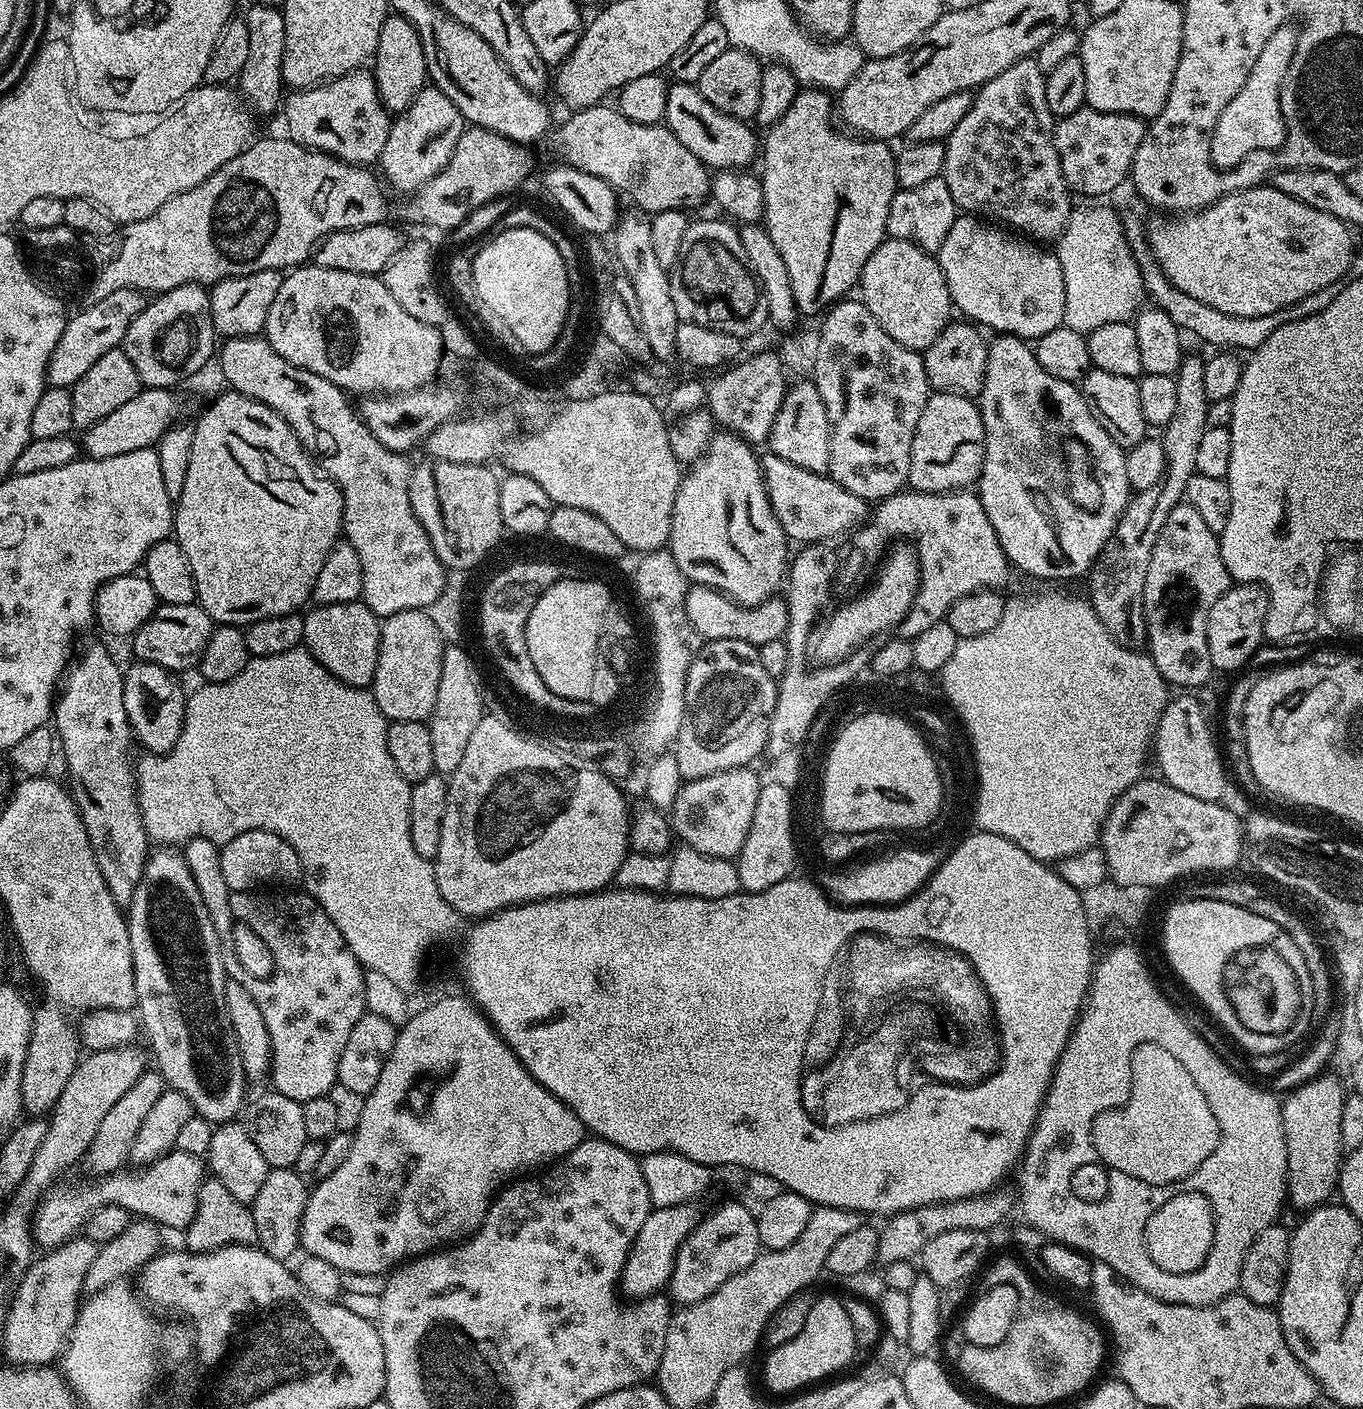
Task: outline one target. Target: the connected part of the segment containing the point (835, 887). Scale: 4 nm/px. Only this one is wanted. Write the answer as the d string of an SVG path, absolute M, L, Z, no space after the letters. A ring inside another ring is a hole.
M906 846L901 852L892 852L881 860L872 860L853 872L828 876L823 887L827 895L840 906L891 906L902 904L916 895L939 867L938 855L921 855L913 846Z

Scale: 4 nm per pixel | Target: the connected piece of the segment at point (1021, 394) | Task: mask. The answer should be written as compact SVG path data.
M996 334L991 337L988 345L988 357L986 358L986 378L978 397L978 407L984 430L984 465L980 471L978 481L978 495L982 506L986 510L986 518L990 518L990 526L998 534L998 542L1006 554L1009 565L1028 576L1037 576L1040 580L1072 580L1075 576L1083 577L1099 558L1100 551L1104 549L1104 543L1112 536L1120 515L1128 505L1130 489L1126 482L1126 455L1125 449L1116 445L1114 438L1098 426L1098 418L1090 410L1090 406L1084 400L1079 387L1071 380L1054 378L1054 374L1046 374L1042 366L1038 366L1038 358L1031 343L1025 342L1018 336Z

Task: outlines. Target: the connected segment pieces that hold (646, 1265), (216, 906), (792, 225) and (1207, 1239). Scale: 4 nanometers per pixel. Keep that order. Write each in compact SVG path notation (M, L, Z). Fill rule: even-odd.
M691 1203L652 1209L646 1222L642 1222L642 1230L638 1230L624 1263L624 1275L618 1288L625 1297L633 1301L643 1300L645 1296L663 1293L669 1287L678 1250L702 1219L702 1212L696 1207Z
M190 840L183 845L182 855L186 866L190 866L190 874L198 886L198 894L202 894L202 902L206 902L206 911L210 913L210 922L214 922L214 930L218 934L222 966L227 979L246 985L248 993L258 1002L258 1010L262 1010L262 1022L268 1035L270 1049L270 1081L271 1087L278 1094L286 1094L286 1098L294 1098L305 1104L310 1098L327 1096L337 1087L338 1058L342 1058L342 1049L350 1038L350 1030L354 1030L354 1022L365 1014L366 986L364 975L366 969L354 958L354 950L346 946L346 938L338 931L338 926L330 922L326 910L318 906L314 897L303 890L253 890L250 892L232 892L226 886L226 877L222 875L221 845L209 840ZM234 921L254 930L266 946L270 946L270 954L274 958L274 970L266 980L249 980L246 970L238 962L234 954Z
M808 86L797 91L786 114L762 136L764 169L758 172L764 191L762 223L786 266L792 297L801 317L823 313L859 285L870 254L886 238L886 214L890 214L890 202L898 191L893 149L888 149L891 147L885 141L836 129L832 116L834 120L833 97L827 91Z
M1188 1191L1175 1195L1159 1207L1147 1220L1144 1241L1151 1261L1160 1270L1171 1273L1193 1273L1205 1262L1206 1254L1213 1245L1216 1219L1212 1203L1200 1192Z

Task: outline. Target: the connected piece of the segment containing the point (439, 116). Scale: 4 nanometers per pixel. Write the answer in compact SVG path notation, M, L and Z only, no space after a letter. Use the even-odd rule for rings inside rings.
M425 86L414 94L410 106L392 121L392 129L386 138L386 146L382 146L382 154L378 161L378 172L383 183L387 187L389 184L396 192L408 192L407 194L419 192L422 185L430 182L430 178L434 178L434 174L441 172L448 164L448 160L454 154L454 146L458 146L458 138L465 130L466 121L458 106L454 106L454 102L450 102L450 98L442 94L442 90L438 90L435 86Z

